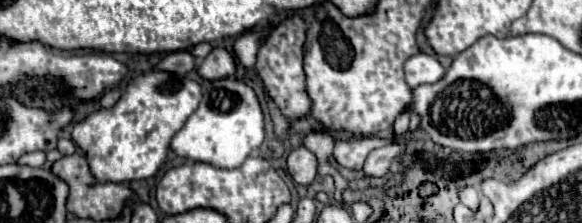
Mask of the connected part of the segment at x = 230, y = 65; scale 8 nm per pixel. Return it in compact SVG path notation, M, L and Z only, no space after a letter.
M216 47L202 63L198 73L204 79L222 79L222 77L230 77L236 73L236 59L228 49Z

